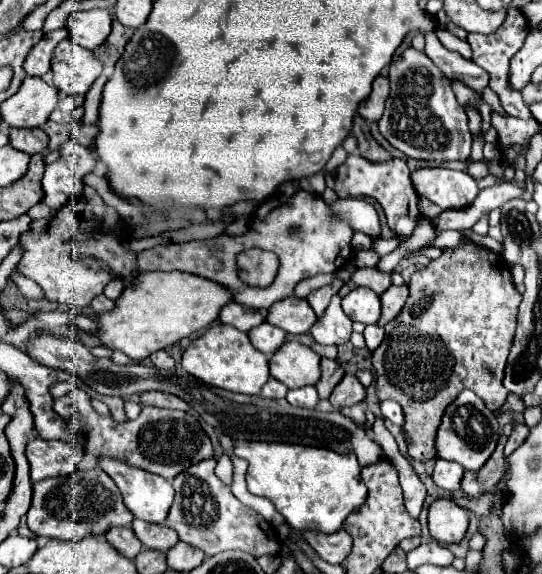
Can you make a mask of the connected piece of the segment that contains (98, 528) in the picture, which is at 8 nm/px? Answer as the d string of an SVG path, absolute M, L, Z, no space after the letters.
M98 467L86 471L76 469L68 477L54 477L54 479L44 479L40 483L34 483L34 497L26 517L28 517L28 527L34 535L48 537L48 539L62 539L62 541L80 541L86 535L102 535L110 527L130 527L134 519L132 513L122 503L116 483Z

